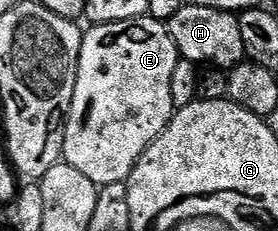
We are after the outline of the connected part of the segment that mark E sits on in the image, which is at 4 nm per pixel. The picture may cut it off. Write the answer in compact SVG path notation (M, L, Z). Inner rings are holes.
M141 17L89 28L82 41L63 162L102 188L127 181L148 146L168 127L174 114L170 81L181 58L172 34L159 19Z

